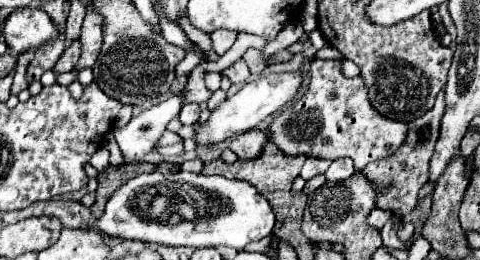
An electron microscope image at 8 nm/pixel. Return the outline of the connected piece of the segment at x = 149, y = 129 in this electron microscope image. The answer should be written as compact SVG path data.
M182 92L170 96L168 100L144 110L134 116L126 126L114 128L114 140L122 150L124 158L138 160L144 154L154 152L158 138L164 134L166 124L172 118L178 118L182 108Z

